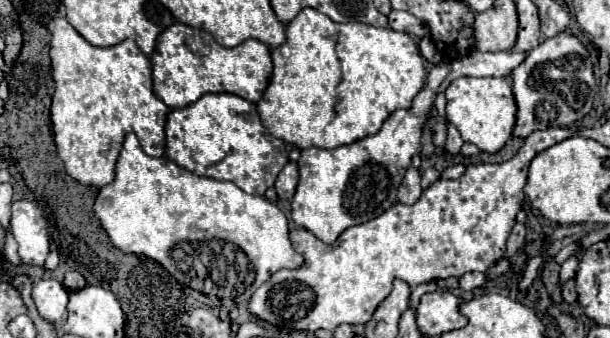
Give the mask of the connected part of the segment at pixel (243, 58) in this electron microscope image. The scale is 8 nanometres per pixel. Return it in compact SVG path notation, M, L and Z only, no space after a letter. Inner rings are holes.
M175 22L157 40L157 48L151 54L153 64L153 90L169 108L187 108L209 92L231 92L249 102L259 102L269 86L273 72L273 60L269 48L259 40L245 40L235 48L223 48L211 40L211 52L207 56L193 54L187 48L187 36L201 34L199 30Z

